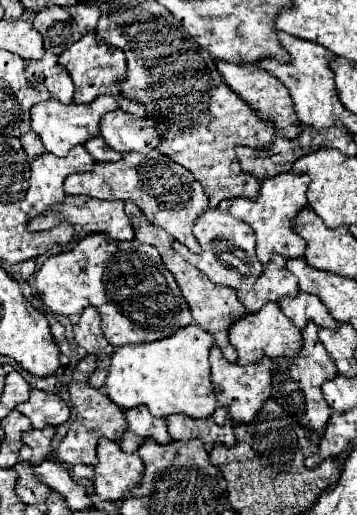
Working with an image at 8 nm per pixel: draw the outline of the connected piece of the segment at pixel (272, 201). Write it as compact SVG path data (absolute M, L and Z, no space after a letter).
M292 171L284 175L274 175L274 179L262 179L260 193L256 199L230 199L230 215L234 215L240 221L246 221L254 233L256 233L256 257L262 263L270 261L270 255L276 251L280 255L288 257L302 257L306 249L306 241L296 235L292 227L294 215L306 205L306 187L310 179L308 175L296 175Z

